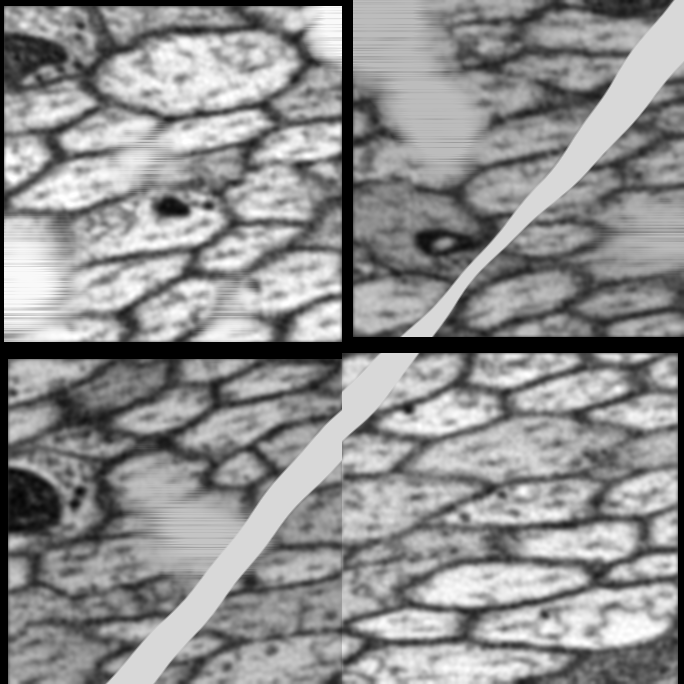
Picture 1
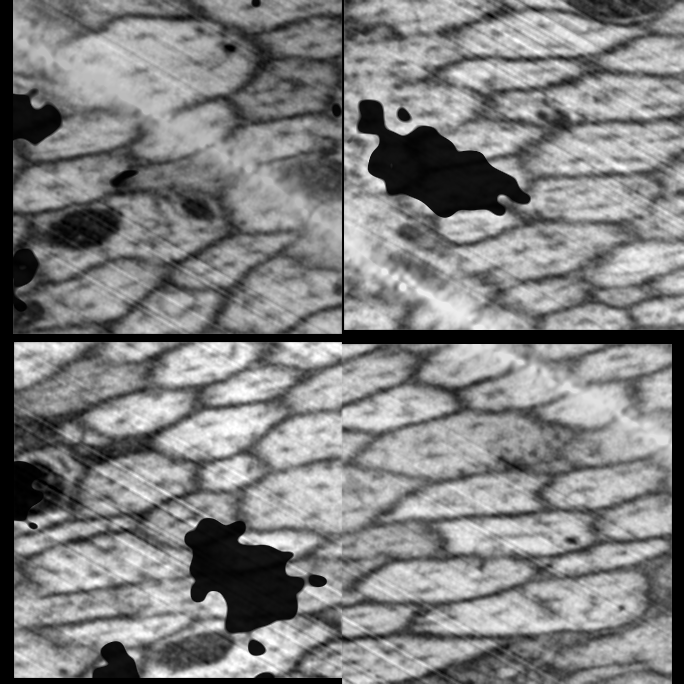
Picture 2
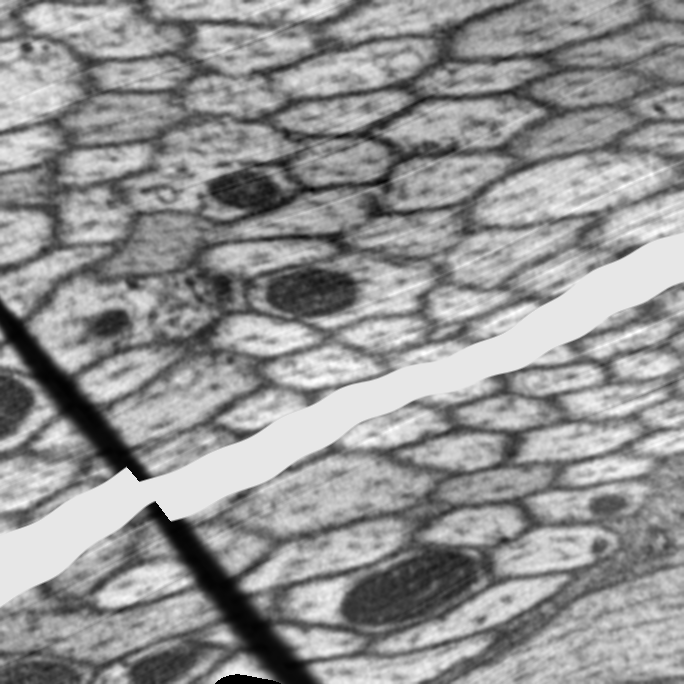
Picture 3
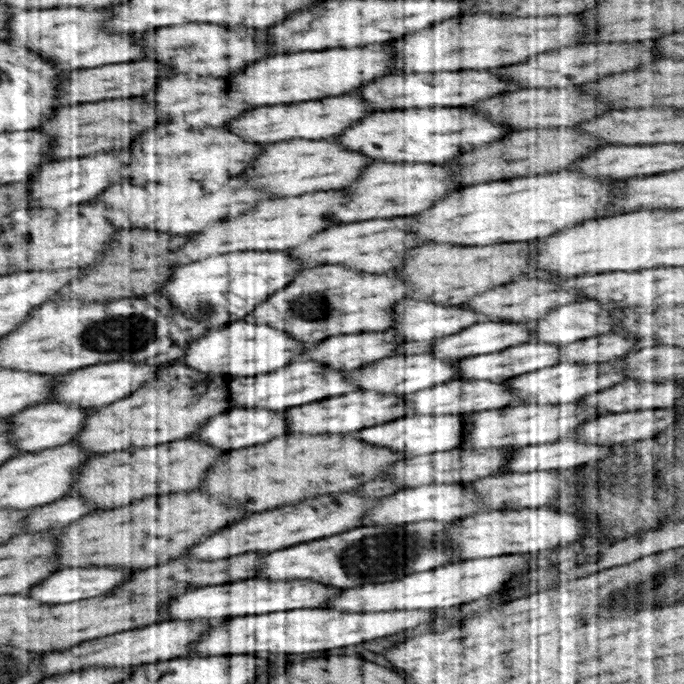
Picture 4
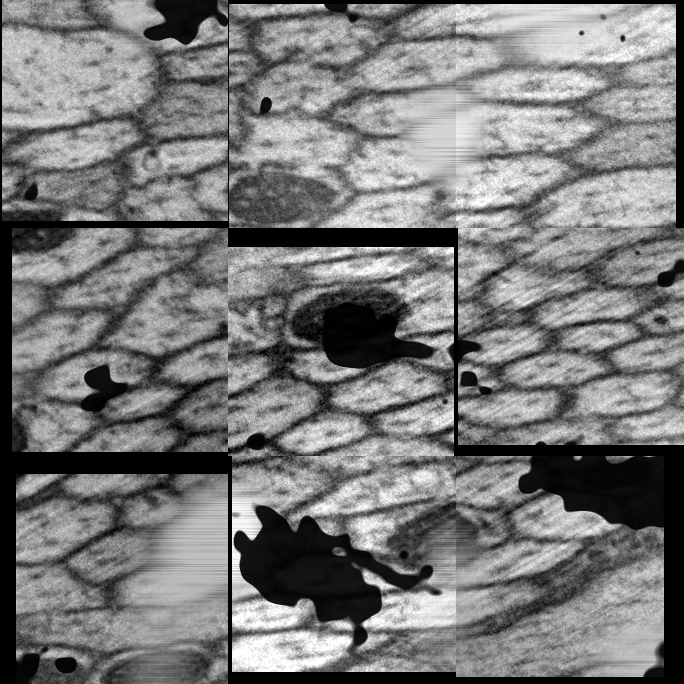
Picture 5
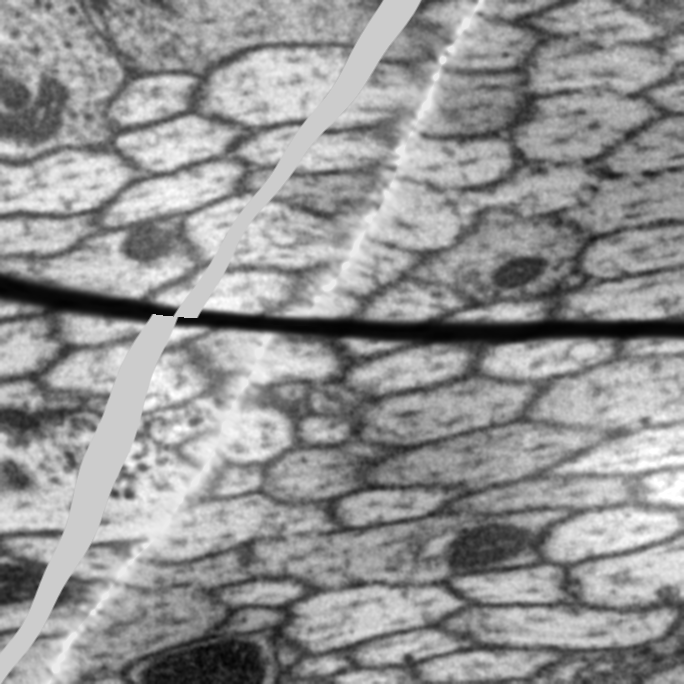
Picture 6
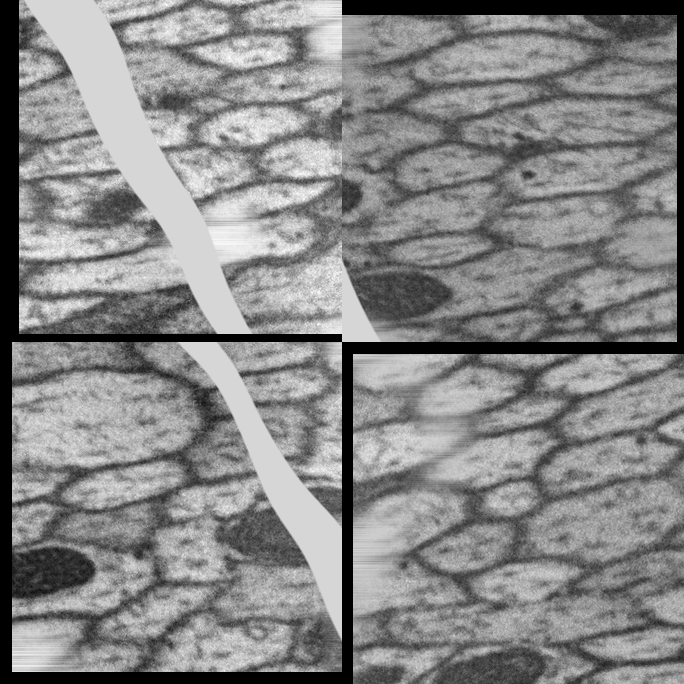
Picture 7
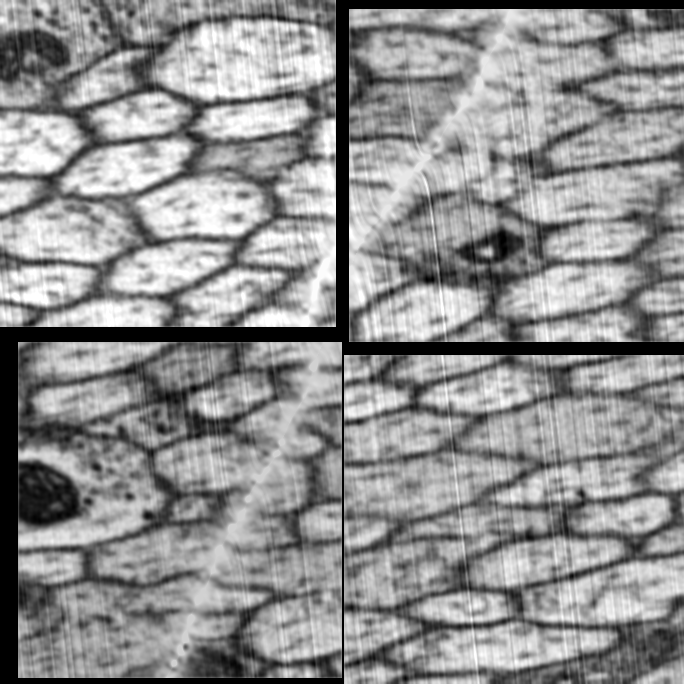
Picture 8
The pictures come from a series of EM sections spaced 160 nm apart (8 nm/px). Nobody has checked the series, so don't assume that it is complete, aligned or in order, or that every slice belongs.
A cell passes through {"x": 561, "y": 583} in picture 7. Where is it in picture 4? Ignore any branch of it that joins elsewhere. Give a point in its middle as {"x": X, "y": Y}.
{"x": 70, "y": 585}

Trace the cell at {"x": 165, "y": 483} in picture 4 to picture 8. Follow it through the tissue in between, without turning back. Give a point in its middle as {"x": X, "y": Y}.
{"x": 412, "y": 433}

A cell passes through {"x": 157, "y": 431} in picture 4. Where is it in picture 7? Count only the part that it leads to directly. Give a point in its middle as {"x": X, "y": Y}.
{"x": 640, "y": 405}

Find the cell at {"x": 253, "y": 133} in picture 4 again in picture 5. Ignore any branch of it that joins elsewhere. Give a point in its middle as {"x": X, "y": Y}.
{"x": 389, "y": 115}

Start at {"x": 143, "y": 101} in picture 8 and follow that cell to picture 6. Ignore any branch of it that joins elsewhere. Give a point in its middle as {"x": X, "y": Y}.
{"x": 187, "y": 140}

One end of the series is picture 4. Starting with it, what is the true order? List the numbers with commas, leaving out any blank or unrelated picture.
4, 3, 5, 7, 2, 1, 8, 6

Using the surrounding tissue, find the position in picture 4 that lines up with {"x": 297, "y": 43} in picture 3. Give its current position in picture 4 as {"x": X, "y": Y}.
{"x": 307, "y": 40}

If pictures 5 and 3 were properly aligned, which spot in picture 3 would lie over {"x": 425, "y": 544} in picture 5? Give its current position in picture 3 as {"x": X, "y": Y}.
{"x": 418, "y": 597}

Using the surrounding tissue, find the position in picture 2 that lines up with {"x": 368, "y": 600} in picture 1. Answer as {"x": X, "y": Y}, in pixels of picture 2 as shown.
{"x": 366, "y": 591}

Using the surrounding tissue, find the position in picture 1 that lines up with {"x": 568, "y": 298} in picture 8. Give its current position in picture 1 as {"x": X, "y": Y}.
{"x": 570, "y": 294}

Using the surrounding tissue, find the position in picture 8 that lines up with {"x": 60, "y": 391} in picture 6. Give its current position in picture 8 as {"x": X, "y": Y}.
{"x": 93, "y": 414}

